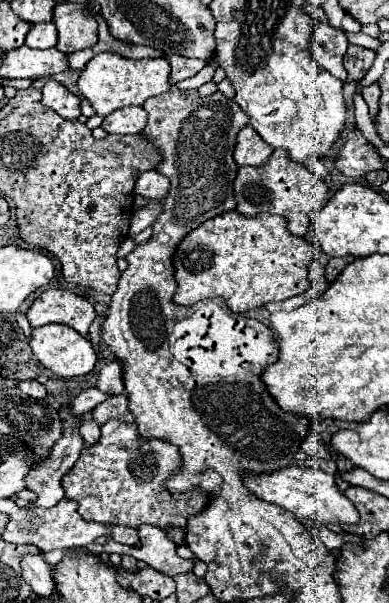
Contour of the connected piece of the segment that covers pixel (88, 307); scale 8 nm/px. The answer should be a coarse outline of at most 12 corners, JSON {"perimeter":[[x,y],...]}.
{"perimeter":[[44,290],[32,328],[58,322],[88,336],[94,306],[68,290]]}

